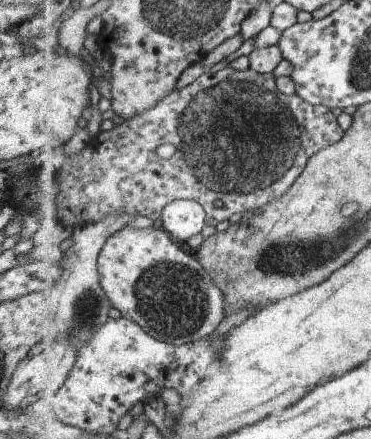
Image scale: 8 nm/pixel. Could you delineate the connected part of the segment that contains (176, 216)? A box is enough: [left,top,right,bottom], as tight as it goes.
[159,199,208,245]

